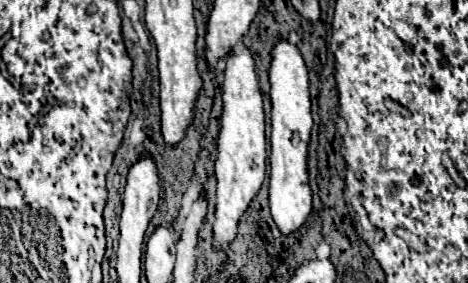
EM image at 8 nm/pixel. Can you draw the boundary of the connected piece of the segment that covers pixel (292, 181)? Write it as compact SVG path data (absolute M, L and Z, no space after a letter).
M279 41L273 49L273 61L269 69L271 81L271 185L269 185L269 207L273 221L279 231L289 237L295 233L309 217L313 209L309 173L307 173L307 149L311 141L313 117L311 117L311 101L309 101L309 79L307 67L303 63L301 53L295 45L287 41Z

